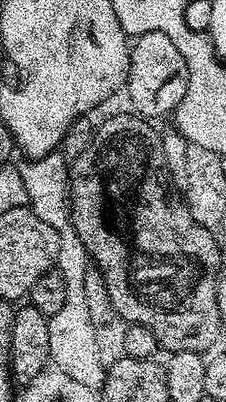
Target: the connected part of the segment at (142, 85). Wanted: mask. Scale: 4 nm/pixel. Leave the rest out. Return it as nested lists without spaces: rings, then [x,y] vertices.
[[[145,33],[130,44],[131,64],[127,74],[125,95],[131,98],[134,114],[148,120],[156,121],[162,115],[170,116],[178,109],[182,98],[186,96],[189,84],[189,69],[186,59],[181,57],[181,49],[165,37],[165,33]]]

